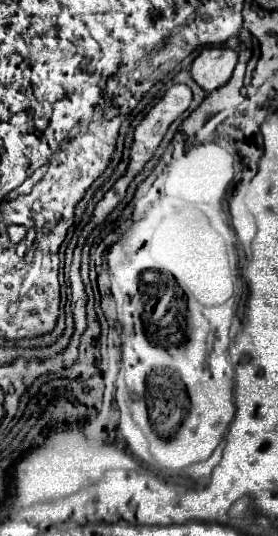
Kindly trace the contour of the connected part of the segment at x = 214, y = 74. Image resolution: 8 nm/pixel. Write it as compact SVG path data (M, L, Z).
M211 47L201 51L201 55L193 61L191 75L209 93L223 87L231 79L235 63L237 63L235 49Z

